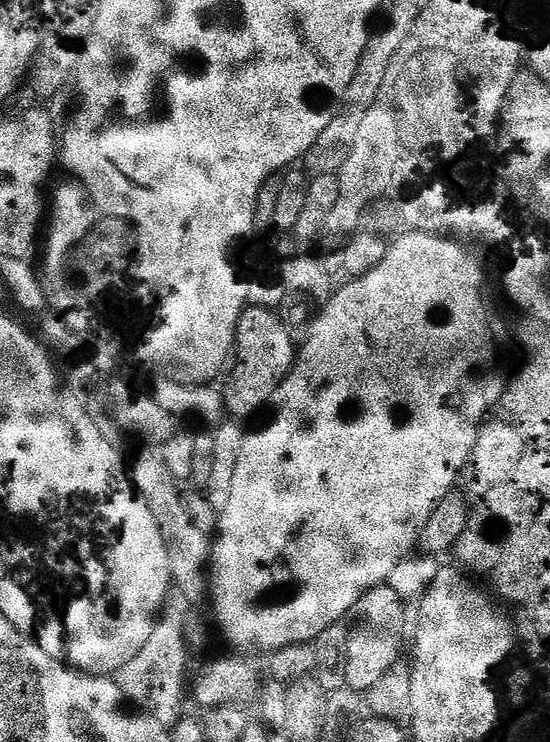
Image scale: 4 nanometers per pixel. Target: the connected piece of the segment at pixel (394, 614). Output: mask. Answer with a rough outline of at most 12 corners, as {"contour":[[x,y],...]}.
{"contour":[[387,584],[350,613],[346,682],[366,694],[402,659],[406,610]]}

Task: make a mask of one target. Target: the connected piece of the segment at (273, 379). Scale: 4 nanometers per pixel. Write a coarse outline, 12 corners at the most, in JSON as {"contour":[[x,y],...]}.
{"contour":[[249,306],[223,389],[229,417],[271,405],[297,363],[273,309]]}

